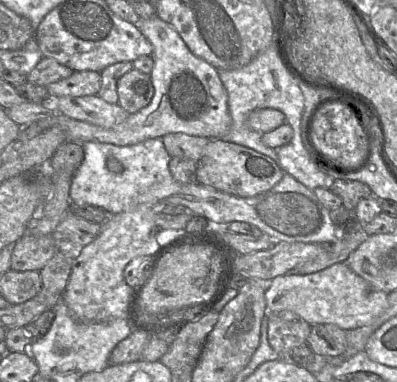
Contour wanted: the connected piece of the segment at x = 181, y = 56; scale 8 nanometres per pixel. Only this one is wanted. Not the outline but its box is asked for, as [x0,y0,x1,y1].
[37,16,232,146]

